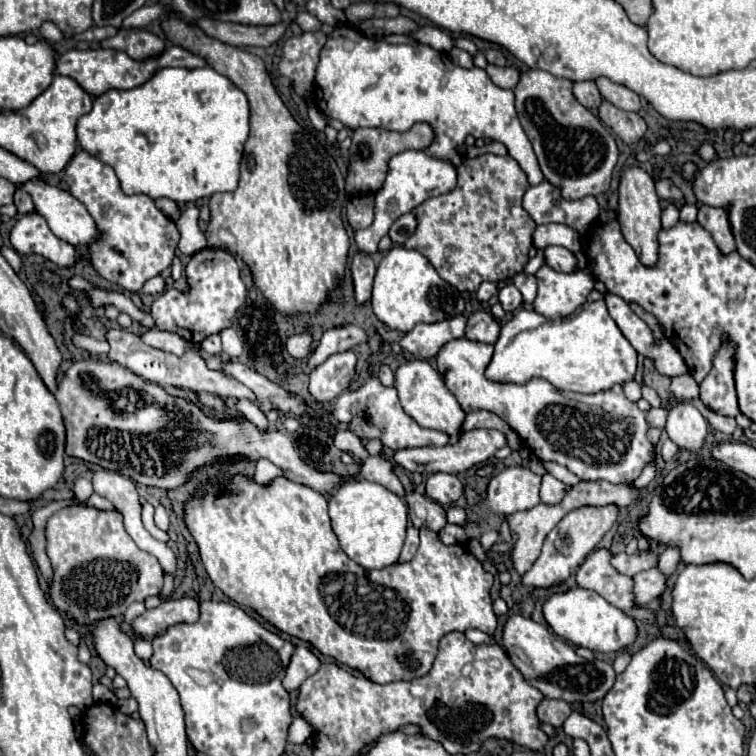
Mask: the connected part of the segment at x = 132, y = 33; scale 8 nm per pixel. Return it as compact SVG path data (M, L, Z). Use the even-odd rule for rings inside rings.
M124 30L108 40L102 40L100 46L124 50L130 58L144 60L150 56L158 56L166 48L166 42L160 40L156 34L146 32L146 30Z

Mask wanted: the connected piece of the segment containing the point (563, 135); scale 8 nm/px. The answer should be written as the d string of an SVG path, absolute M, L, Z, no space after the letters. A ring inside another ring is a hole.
M526 70L520 76L514 94L518 118L532 142L546 180L558 186L568 200L606 192L618 160L618 146L610 130L574 98L572 82L544 70Z

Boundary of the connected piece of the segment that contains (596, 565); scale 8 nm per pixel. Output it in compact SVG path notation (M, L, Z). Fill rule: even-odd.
M608 550L592 552L592 556L588 556L586 562L578 568L576 582L582 588L598 592L612 606L620 608L622 612L626 612L632 618L648 620L648 622L654 620L652 612L644 610L644 608L636 608L632 604L632 578L618 574L610 566L610 552Z

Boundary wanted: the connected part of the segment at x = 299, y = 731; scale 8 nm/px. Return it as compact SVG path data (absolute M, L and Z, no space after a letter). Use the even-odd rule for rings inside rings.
M296 716L288 728L288 740L294 744L304 744L304 740L312 734L310 724L306 724L300 716Z

